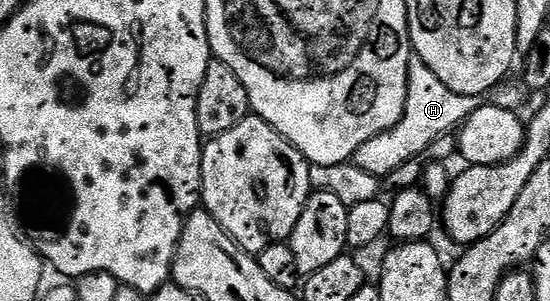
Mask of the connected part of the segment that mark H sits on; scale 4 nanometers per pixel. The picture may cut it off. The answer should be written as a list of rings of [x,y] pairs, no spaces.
[[[412,58],[407,74],[407,107],[403,110],[401,121],[385,133],[369,140],[357,156],[358,166],[370,174],[387,177],[398,167],[423,157],[423,154],[438,141],[442,135],[454,132],[463,126],[471,114],[481,106],[478,95],[462,95],[454,92],[425,61]]]

